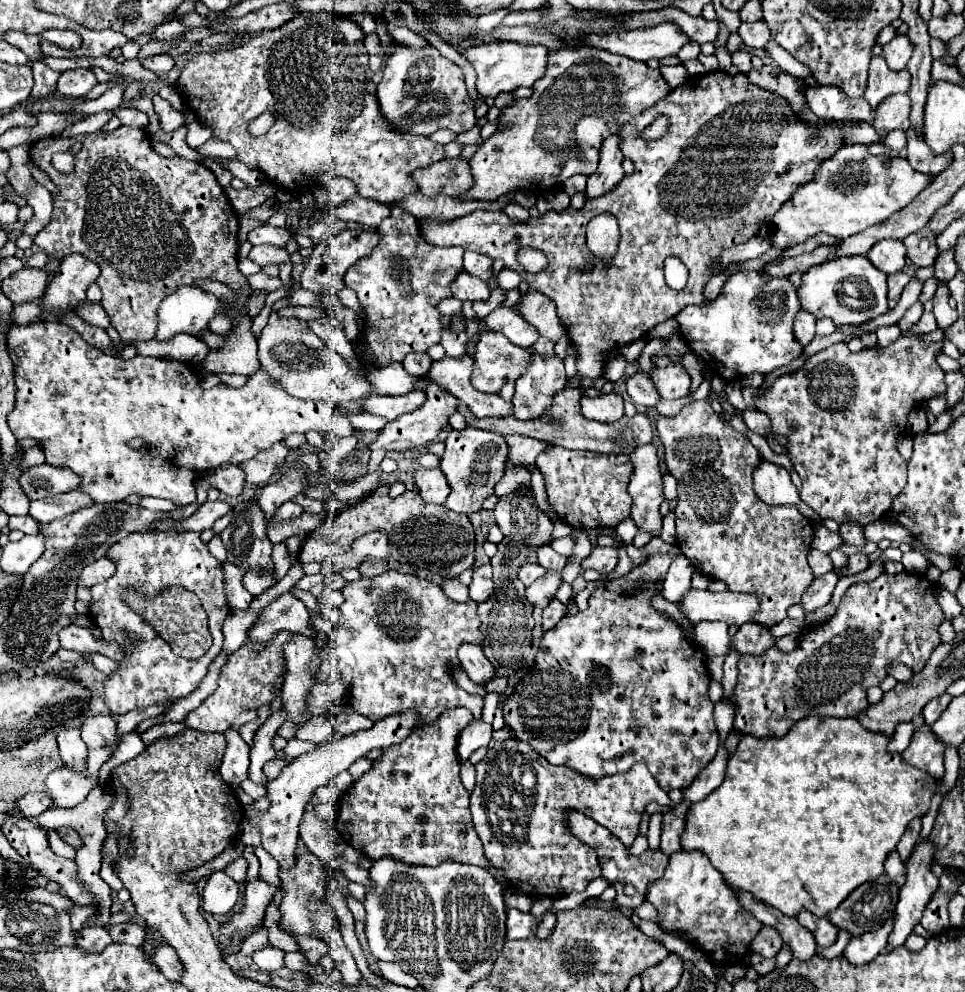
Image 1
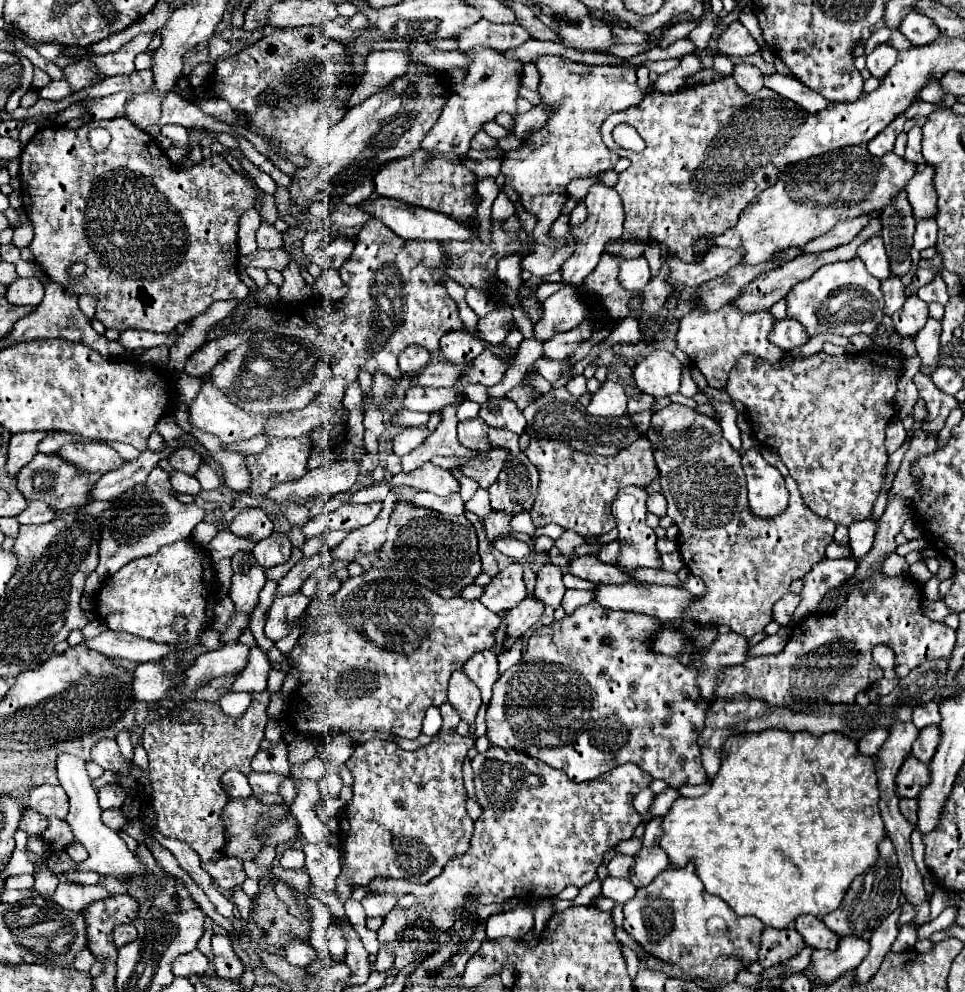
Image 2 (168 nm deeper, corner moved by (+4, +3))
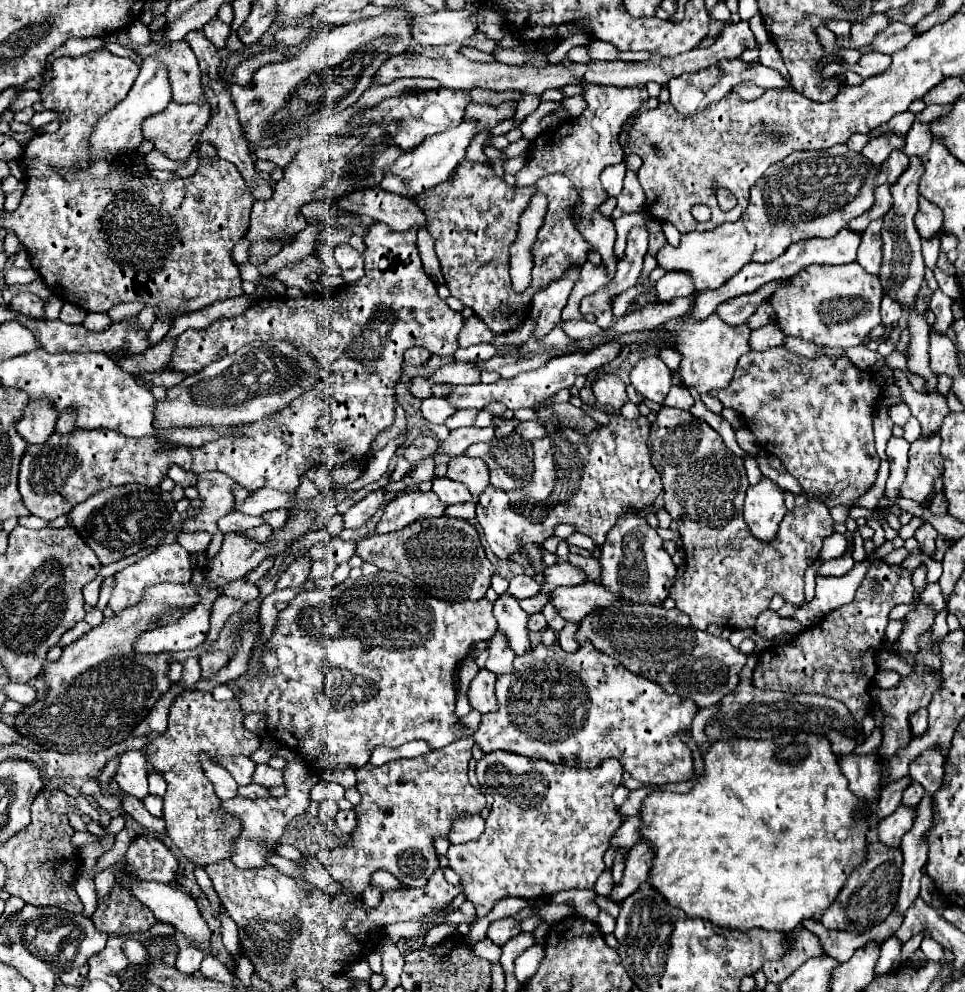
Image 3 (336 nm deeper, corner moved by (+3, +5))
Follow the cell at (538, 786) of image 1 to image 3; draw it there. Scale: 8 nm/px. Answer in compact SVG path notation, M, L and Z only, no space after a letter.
M501 750L485 754L477 762L479 786L493 796L485 832L477 840L459 846L451 844L447 850L449 868L463 878L463 894L475 904L477 916L487 916L495 902L505 896L535 900L569 888L593 888L605 870L603 854L609 848L609 840L623 822L611 800L613 790L621 784L621 774L623 766L615 758L601 762L593 770L581 770Z

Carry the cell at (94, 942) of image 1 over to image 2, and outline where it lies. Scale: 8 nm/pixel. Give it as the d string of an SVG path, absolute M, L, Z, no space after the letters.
M82 948L78 954L76 954L76 960L74 960L74 968L80 968L82 972L88 972L90 970L90 966L92 966L92 962L94 962L94 956L92 956L92 952L88 950L88 948Z

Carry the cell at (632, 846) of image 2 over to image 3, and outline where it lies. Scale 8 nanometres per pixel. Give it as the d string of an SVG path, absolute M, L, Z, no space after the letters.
M565 890L565 892L559 892L559 894L551 896L551 902L573 900L575 912L581 914L583 918L589 918L591 922L595 922L597 914L599 914L599 906L595 904L593 898L595 898L593 890Z

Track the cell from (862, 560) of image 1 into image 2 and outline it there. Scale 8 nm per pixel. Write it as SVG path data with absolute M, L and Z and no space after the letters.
M840 558L840 560L824 560L820 564L814 564L812 570L804 576L804 588L802 588L802 604L796 608L794 618L804 618L816 612L816 604L822 600L822 596L838 586L842 580L852 576L856 570L854 558Z

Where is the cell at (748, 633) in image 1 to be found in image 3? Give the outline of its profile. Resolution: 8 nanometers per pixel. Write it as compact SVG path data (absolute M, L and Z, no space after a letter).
M621 602L621 604L613 604L613 606L609 606L609 608L593 610L593 614L585 616L585 618L579 622L579 630L575 632L575 640L579 642L579 646L583 646L585 642L591 642L591 644L593 644L597 650L601 650L603 654L609 654L611 658L617 658L621 664L625 664L625 668L631 670L633 674L641 674L643 678L649 678L651 682L657 682L667 694L677 694L677 696L681 696L681 698L693 700L699 708L709 708L709 706L717 704L725 694L731 694L731 692L737 688L737 684L739 684L739 672L741 672L741 668L743 668L745 662L747 662L747 654L743 654L739 648L731 646L727 640L721 640L721 638L715 638L715 636L711 636L711 634L707 634L707 632L697 630L697 628L689 622L689 616L687 616L685 612L681 612L681 610L677 610L677 608L667 610L667 608L659 606L659 604L653 606L653 604L629 604L629 602Z

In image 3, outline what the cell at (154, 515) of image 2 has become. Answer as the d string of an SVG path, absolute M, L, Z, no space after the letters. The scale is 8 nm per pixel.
M123 484L101 490L101 494L93 494L93 498L77 504L69 512L67 524L73 526L81 538L85 538L85 544L91 546L99 562L105 566L131 556L145 546L155 546L165 534L181 526L181 516L175 510L169 492L141 484Z

